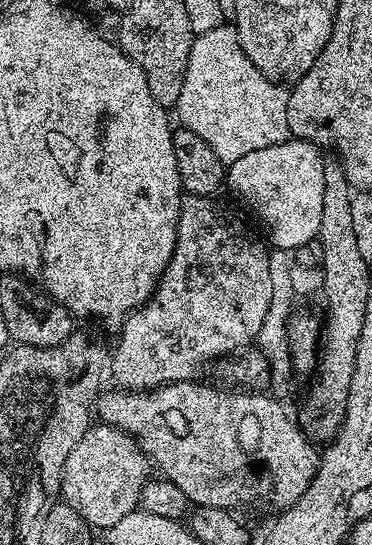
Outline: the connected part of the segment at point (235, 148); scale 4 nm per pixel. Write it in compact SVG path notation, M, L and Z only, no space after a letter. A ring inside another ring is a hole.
M221 25L193 38L186 73L182 81L182 97L178 97L174 111L175 114L180 114L179 122L184 129L198 133L213 149L215 156L219 157L223 164L229 165L238 161L246 153L265 149L266 146L278 145L289 138L286 121L288 92L287 86L281 85L275 79L266 78L256 68L254 61L246 57L238 41L235 26ZM202 115L208 115L208 121L202 121Z

